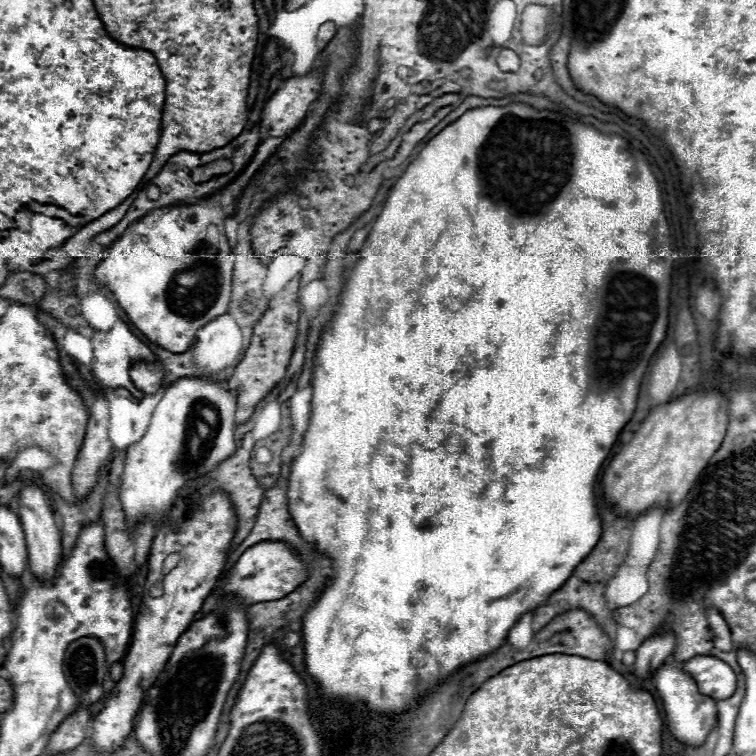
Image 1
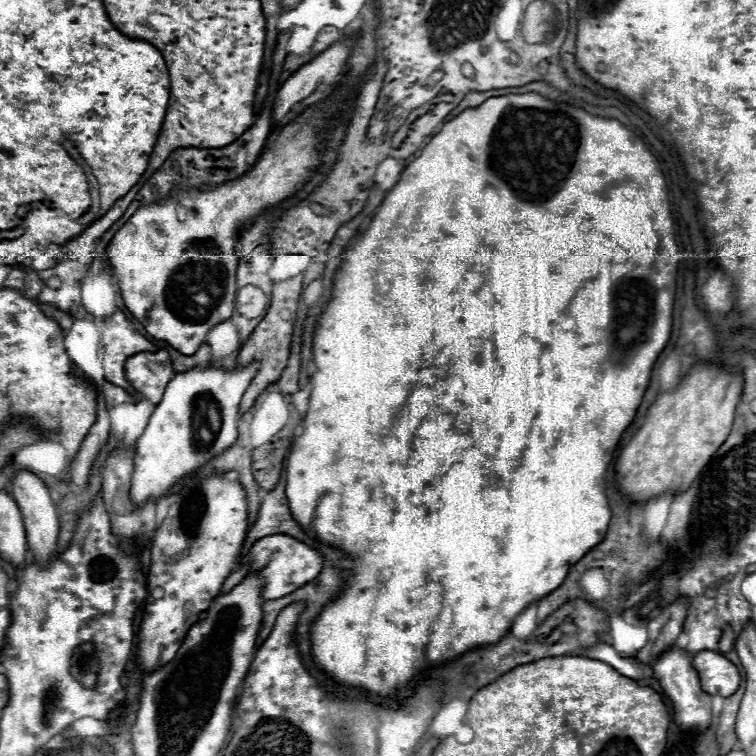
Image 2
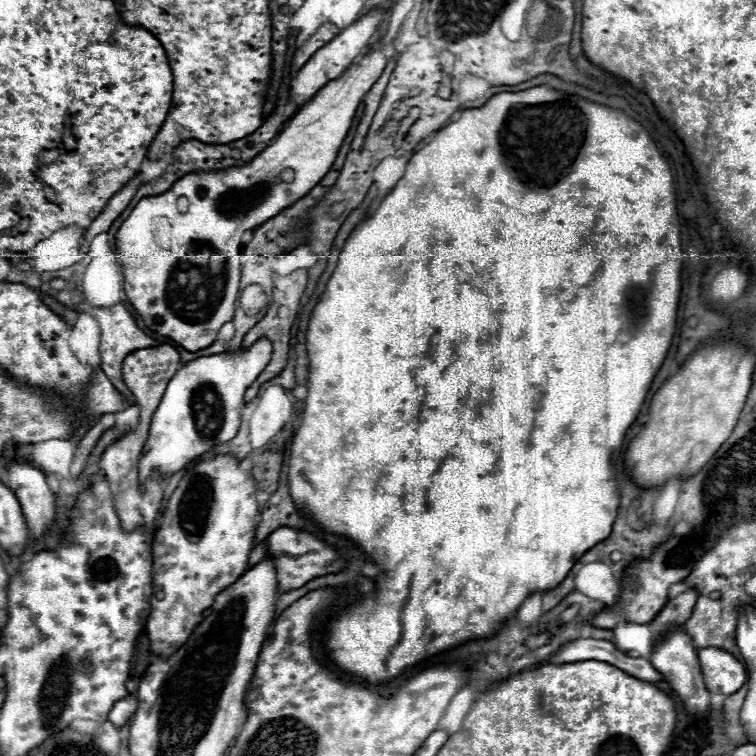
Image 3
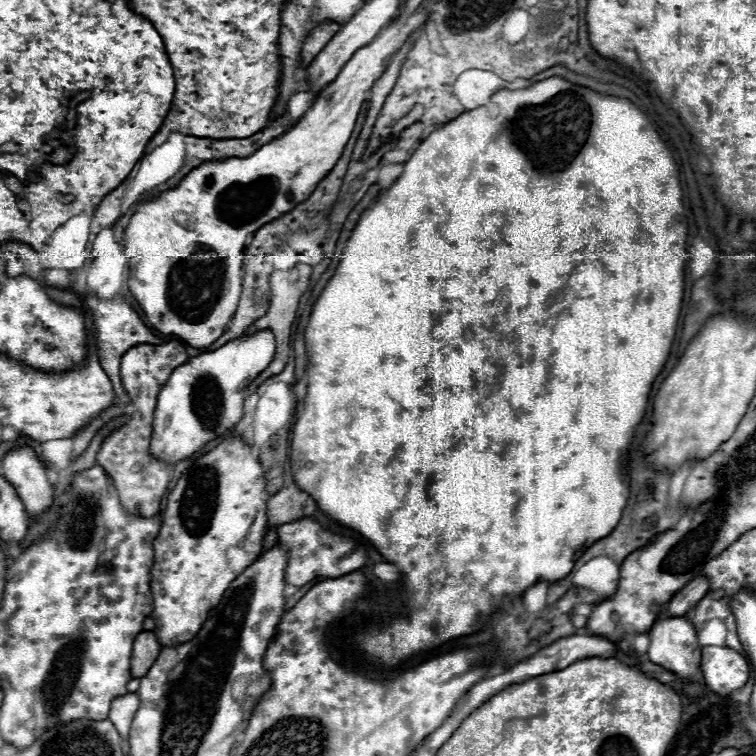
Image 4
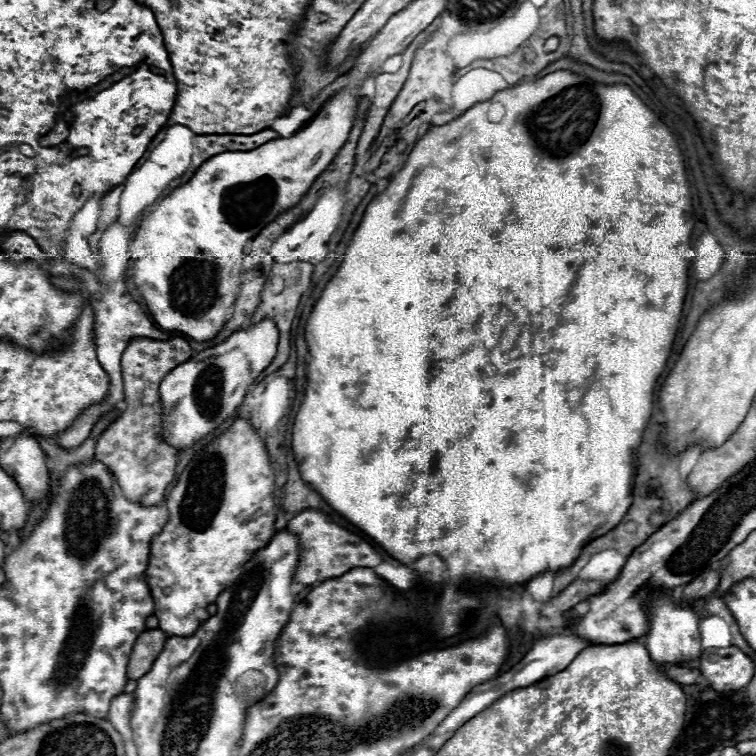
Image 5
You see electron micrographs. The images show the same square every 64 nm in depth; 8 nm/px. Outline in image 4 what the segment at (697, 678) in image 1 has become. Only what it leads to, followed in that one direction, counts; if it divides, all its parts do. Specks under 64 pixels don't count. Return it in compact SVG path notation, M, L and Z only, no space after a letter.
M704 646L702 648L702 672L706 686L720 694L728 696L740 690L750 678L748 660L732 648L722 646Z

